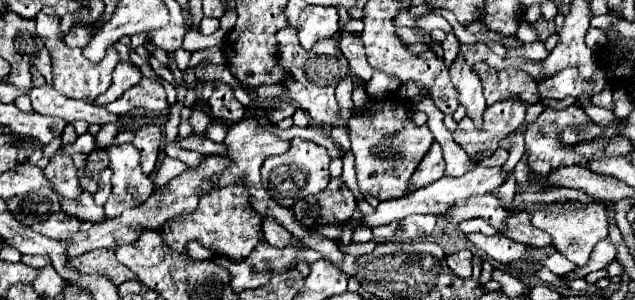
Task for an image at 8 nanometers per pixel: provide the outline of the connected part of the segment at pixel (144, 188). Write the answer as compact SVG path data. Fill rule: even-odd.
M111 146L107 148L109 154L109 168L113 170L111 178L111 194L105 204L105 214L109 218L117 218L125 208L141 206L149 194L153 194L151 178L141 174L139 154L133 146ZM125 204L125 206L123 206Z

